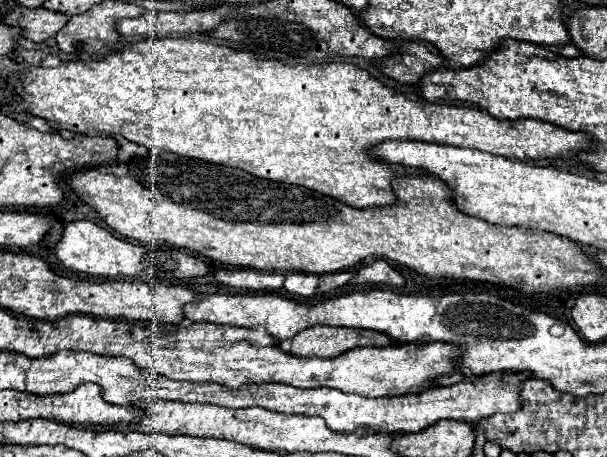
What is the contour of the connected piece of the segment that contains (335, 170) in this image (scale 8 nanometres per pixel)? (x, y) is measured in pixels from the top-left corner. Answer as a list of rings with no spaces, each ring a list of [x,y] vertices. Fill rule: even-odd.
[[[146,38],[146,40],[138,40],[132,44],[126,44],[124,50],[118,50],[114,54],[108,54],[104,58],[98,60],[70,60],[70,62],[62,62],[54,68],[44,68],[44,66],[36,66],[30,68],[28,72],[22,74],[22,82],[24,82],[24,102],[26,108],[32,116],[44,118],[48,122],[48,126],[52,130],[68,130],[72,134],[86,134],[92,132],[94,134],[108,134],[108,136],[124,136],[126,140],[134,142],[134,144],[142,144],[148,150],[168,150],[174,152],[178,156],[186,156],[186,158],[196,158],[196,160],[204,160],[204,162],[214,162],[214,164],[222,164],[222,166],[232,166],[232,168],[240,168],[246,170],[258,178],[268,178],[274,182],[284,182],[284,184],[296,184],[296,186],[304,186],[310,188],[314,192],[322,192],[324,196],[334,196],[336,200],[342,200],[344,204],[350,204],[352,208],[370,208],[370,206],[388,206],[394,204],[394,192],[390,188],[392,178],[396,176],[392,172],[392,168],[384,162],[372,160],[372,156],[368,154],[372,146],[384,142],[384,140],[422,140],[422,142],[436,142],[436,144],[448,144],[448,146],[464,146],[464,148],[474,148],[474,150],[482,150],[482,152],[490,152],[490,154],[500,154],[504,158],[514,158],[514,160],[538,160],[538,158],[556,158],[560,154],[572,154],[574,150],[584,150],[588,136],[584,136],[582,132],[568,132],[564,128],[558,128],[554,124],[548,122],[540,122],[540,120],[498,120],[494,116],[490,116],[486,110],[480,108],[468,108],[468,106],[448,106],[448,104],[428,104],[428,102],[414,102],[414,100],[406,100],[404,96],[396,96],[394,90],[390,90],[388,86],[384,86],[382,82],[378,82],[376,78],[372,78],[366,70],[354,66],[354,64],[346,64],[346,62],[332,62],[332,64],[292,64],[292,62],[282,62],[282,60],[260,60],[256,58],[252,52],[242,52],[242,50],[232,50],[226,46],[218,46],[218,44],[208,44],[202,40],[192,40],[192,38]]]

